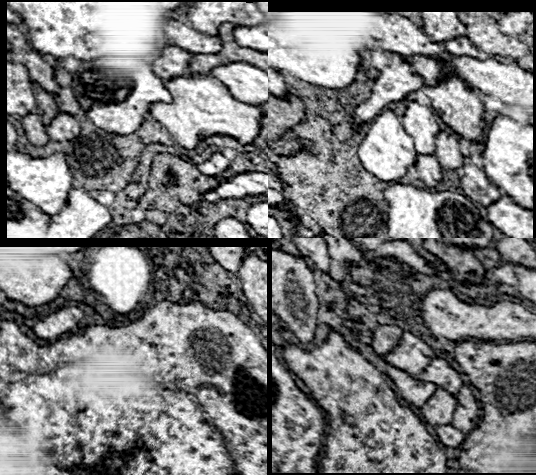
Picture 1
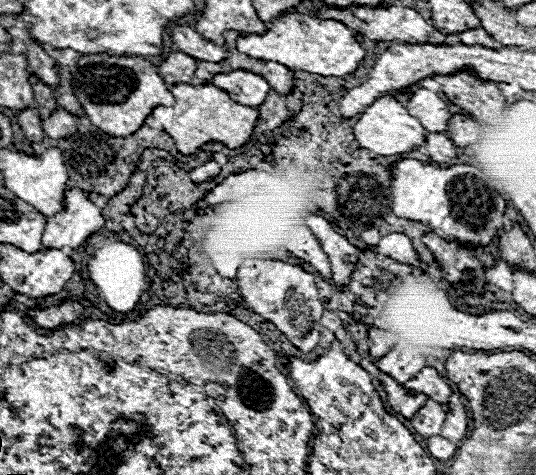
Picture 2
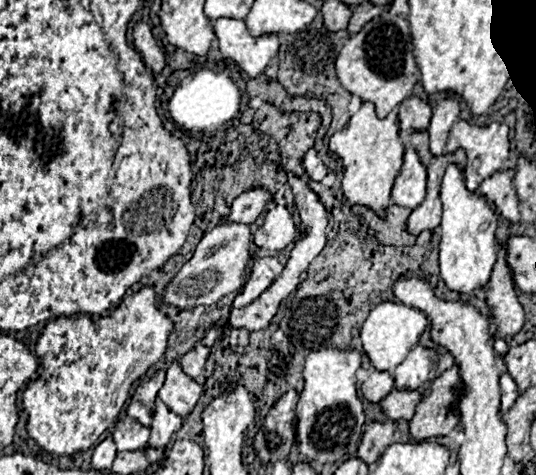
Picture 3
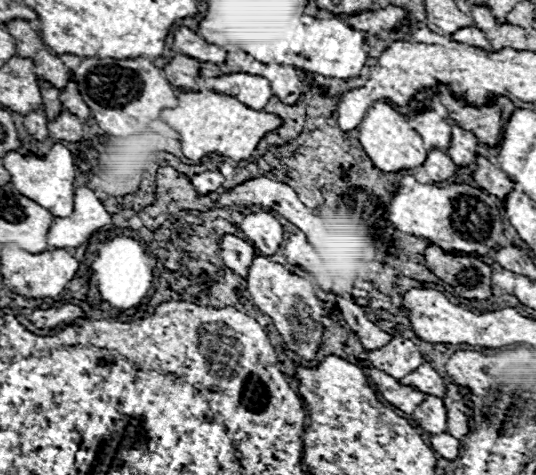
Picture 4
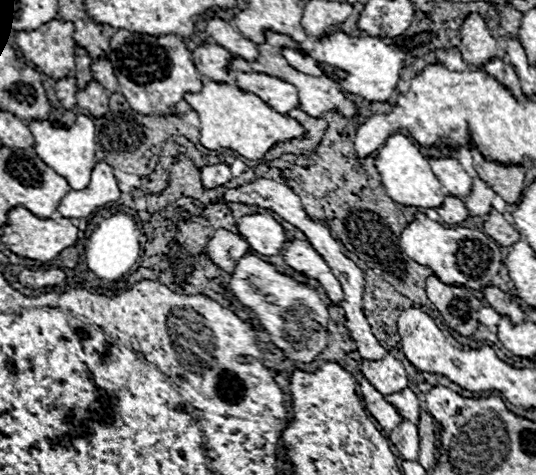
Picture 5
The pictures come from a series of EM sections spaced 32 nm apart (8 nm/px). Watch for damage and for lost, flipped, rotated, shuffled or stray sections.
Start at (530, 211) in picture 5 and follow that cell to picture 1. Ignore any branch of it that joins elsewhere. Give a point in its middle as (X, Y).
(519, 159)

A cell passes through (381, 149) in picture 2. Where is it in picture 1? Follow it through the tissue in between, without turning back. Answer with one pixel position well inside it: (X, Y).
(387, 151)

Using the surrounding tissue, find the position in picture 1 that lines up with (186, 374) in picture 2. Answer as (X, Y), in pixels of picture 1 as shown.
(182, 380)

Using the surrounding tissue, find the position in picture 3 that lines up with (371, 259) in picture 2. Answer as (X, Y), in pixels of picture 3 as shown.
(262, 340)

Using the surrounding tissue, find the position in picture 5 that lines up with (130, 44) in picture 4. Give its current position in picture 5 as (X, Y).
(161, 19)

